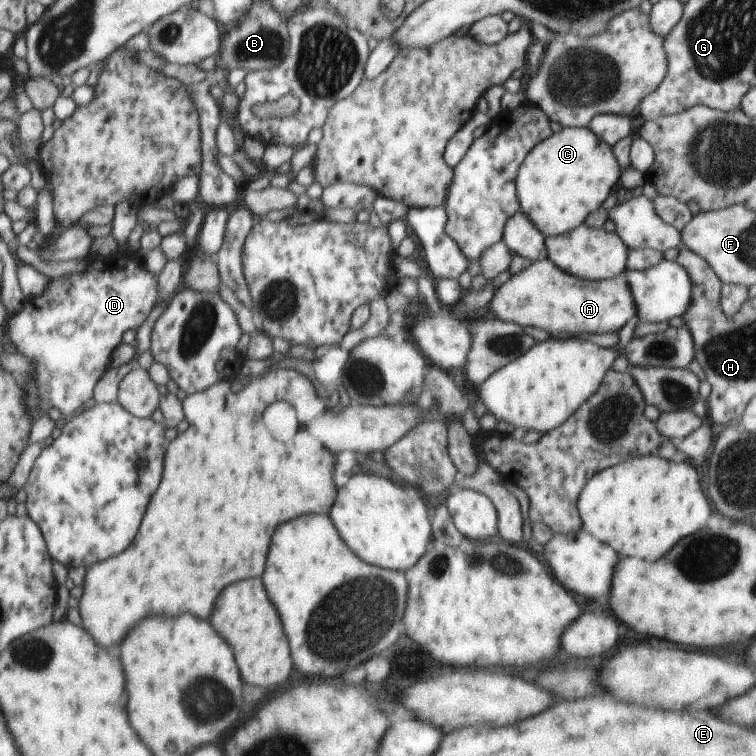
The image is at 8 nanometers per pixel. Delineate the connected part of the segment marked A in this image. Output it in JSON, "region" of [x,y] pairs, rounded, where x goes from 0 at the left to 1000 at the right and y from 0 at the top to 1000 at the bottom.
{"region":[[[728,343],[704,345],[689,360],[676,364],[638,409],[665,426],[688,433],[716,434],[728,442],[798,442],[816,439],[843,414],[833,374],[823,360],[796,372],[771,370],[739,357]]]}

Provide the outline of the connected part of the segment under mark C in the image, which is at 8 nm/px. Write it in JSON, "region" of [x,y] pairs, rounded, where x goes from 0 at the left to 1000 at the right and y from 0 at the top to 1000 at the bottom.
{"region":[[[743,168],[697,204],[687,235],[681,234],[680,246],[687,246],[687,279],[706,295],[720,315],[753,308],[803,262],[816,235],[819,225],[804,190],[795,188],[776,168]]]}

